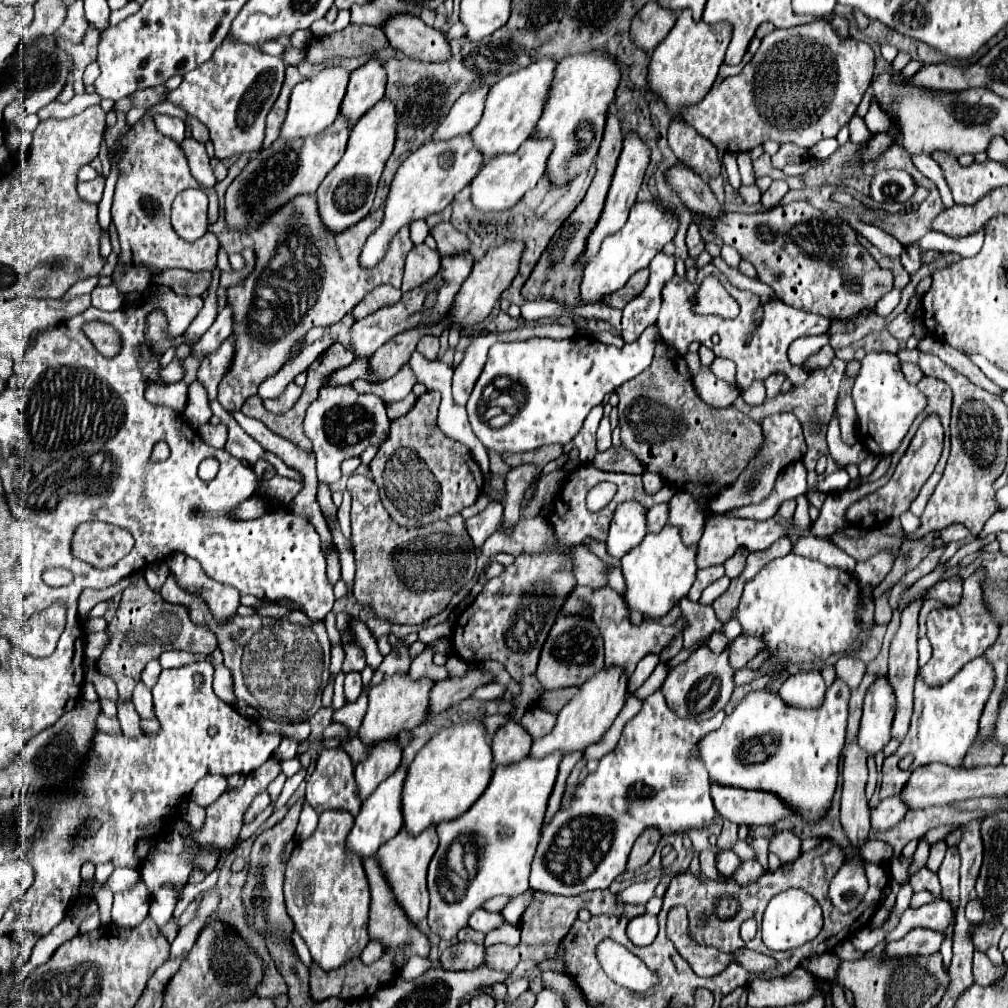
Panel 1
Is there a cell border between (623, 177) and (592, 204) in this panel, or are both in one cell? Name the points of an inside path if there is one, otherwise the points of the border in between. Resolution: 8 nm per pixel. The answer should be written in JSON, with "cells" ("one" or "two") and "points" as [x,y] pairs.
{"cells":"two","points":[[584,266],[577,264],[577,259],[579,259],[584,251],[589,233],[600,219],[617,161],[623,148],[625,136]]}

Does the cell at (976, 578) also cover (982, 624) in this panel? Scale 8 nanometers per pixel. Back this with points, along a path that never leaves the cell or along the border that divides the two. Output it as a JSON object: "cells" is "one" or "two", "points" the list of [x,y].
{"cells":"one","points":[[980,610]]}

